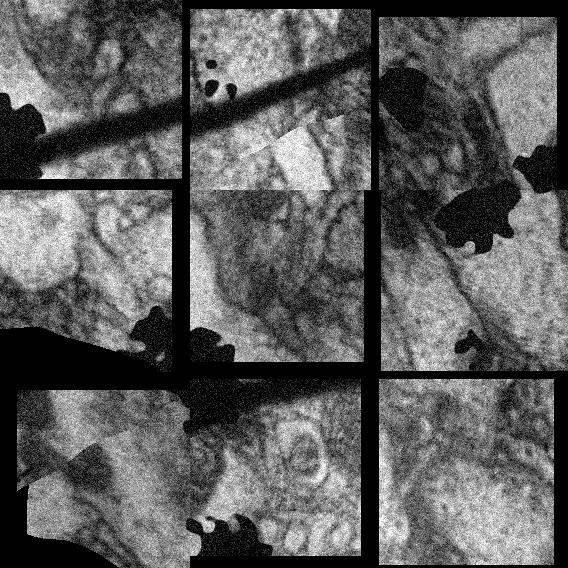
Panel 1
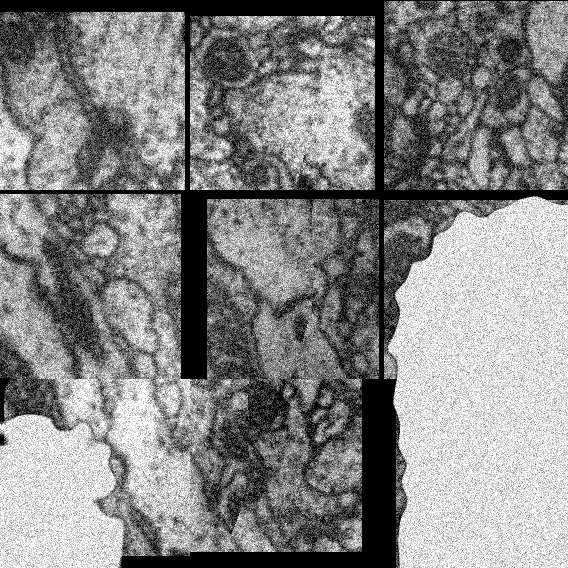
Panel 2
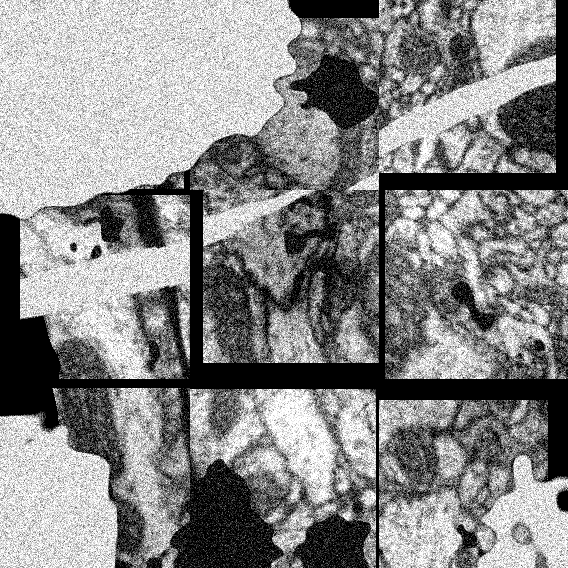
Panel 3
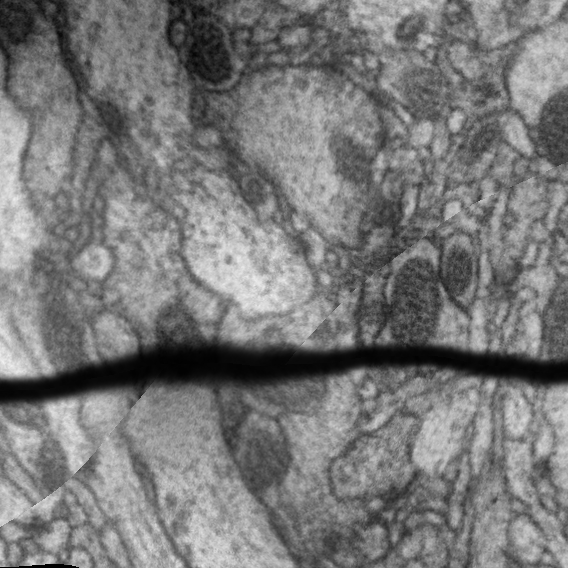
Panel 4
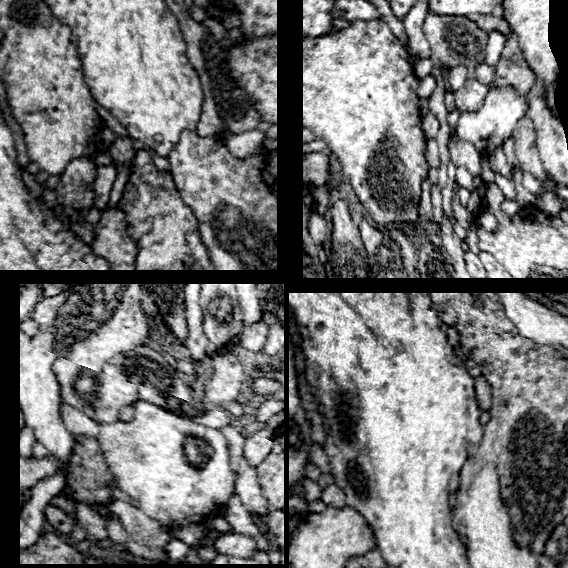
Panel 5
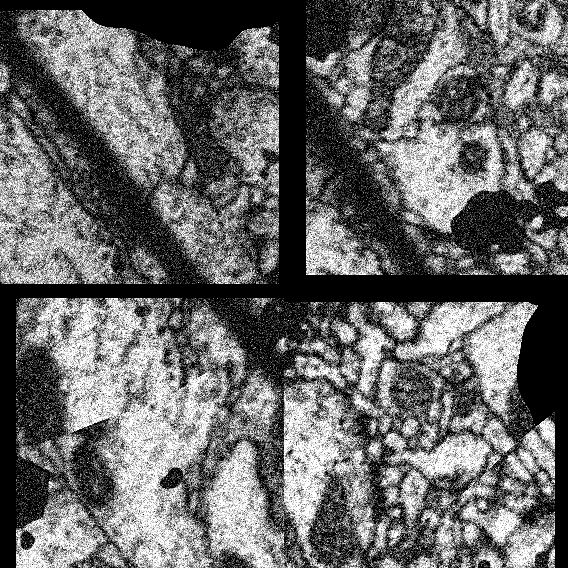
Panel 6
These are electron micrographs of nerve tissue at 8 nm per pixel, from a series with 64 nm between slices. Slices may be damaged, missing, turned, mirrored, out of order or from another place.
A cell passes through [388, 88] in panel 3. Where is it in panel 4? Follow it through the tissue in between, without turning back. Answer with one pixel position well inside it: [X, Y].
[378, 171]

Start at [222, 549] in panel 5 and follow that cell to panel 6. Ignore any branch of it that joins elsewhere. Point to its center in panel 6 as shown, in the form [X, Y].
[513, 263]

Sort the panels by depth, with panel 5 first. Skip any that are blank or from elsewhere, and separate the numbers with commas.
5, 6, 1, 3, 2, 4

